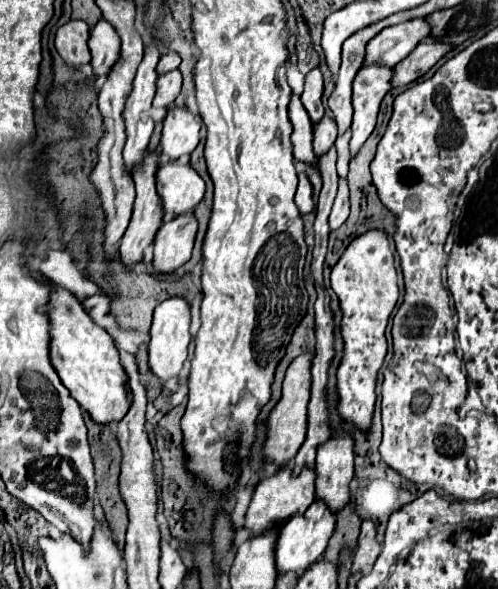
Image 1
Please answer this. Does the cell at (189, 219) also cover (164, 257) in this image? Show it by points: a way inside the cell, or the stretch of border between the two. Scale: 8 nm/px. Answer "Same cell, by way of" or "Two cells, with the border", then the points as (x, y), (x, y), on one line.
Same cell, by way of (171, 230)

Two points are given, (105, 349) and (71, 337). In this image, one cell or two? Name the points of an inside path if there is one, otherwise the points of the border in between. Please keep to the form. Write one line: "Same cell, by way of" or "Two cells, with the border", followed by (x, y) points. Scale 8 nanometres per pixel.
Same cell, by way of (88, 349)

